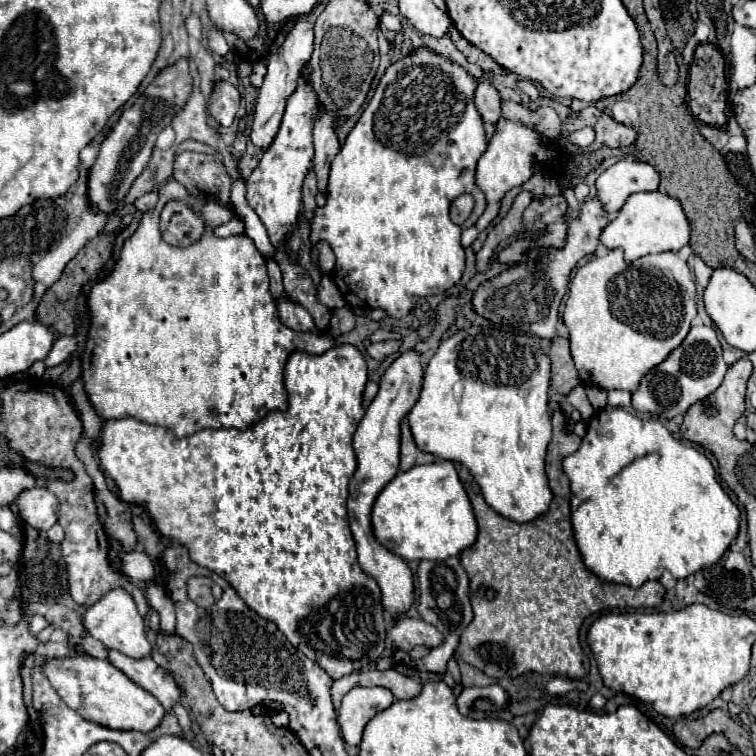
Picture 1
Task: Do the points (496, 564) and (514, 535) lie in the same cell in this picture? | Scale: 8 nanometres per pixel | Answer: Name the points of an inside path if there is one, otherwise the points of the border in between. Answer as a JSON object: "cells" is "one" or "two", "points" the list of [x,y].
{"cells":"one","points":[[513,554]]}

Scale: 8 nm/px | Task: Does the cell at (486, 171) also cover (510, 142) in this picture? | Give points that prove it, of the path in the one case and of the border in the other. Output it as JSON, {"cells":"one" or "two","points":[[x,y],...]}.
{"cells":"one","points":[[493,153]]}

